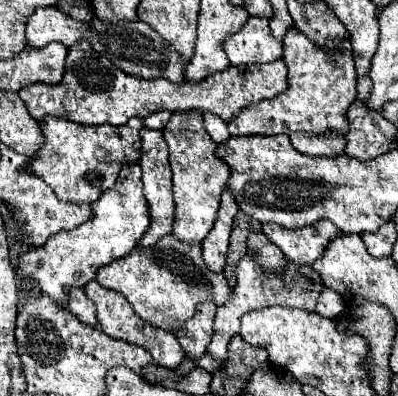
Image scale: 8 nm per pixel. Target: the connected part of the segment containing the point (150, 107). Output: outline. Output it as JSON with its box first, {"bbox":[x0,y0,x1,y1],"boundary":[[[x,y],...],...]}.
{"bbox":[19,41,287,125],"boundary":[[[79,41],[69,47],[61,83],[27,85],[19,91],[19,97],[23,99],[31,117],[37,119],[37,123],[43,123],[43,117],[47,115],[53,115],[81,125],[103,125],[103,123],[123,125],[131,117],[145,119],[161,109],[173,113],[189,109],[211,111],[219,115],[225,123],[229,123],[245,107],[259,103],[263,99],[277,97],[285,89],[287,89],[287,67],[281,59],[265,65],[247,65],[247,67],[235,65],[227,71],[203,79],[199,85],[189,85],[189,83],[177,85],[177,83],[167,83],[165,79],[153,79],[153,81],[135,79],[117,69],[109,59],[97,55],[89,41]]]}

